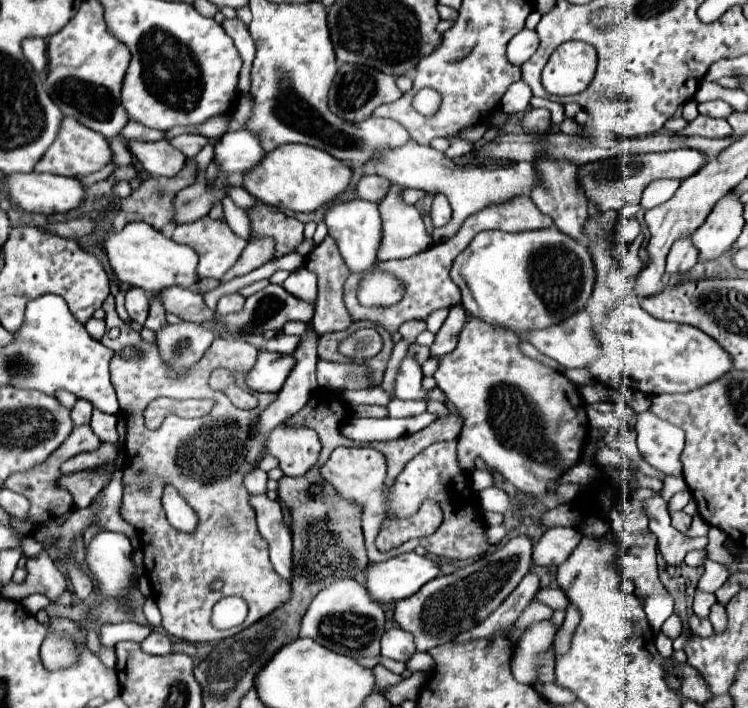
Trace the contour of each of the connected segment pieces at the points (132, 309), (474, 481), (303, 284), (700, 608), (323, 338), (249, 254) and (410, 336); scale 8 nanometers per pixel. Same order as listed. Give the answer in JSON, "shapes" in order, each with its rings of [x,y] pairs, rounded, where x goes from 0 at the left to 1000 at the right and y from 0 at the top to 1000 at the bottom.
{"shapes":[[[[176,405],[168,411],[168,439],[174,451],[193,459],[198,448],[198,422],[190,408]]],[[[634,662],[634,665],[628,668],[628,685],[631,685],[634,694],[644,694],[644,691],[655,688],[658,679],[660,679],[660,677],[658,677],[658,668],[652,668],[652,665],[647,665],[647,662]]],[[[409,377],[396,380],[382,397],[382,411],[398,422],[409,422],[409,428],[422,428],[422,388]]],[[[930,838],[930,846],[928,846],[928,866],[936,871],[936,874],[947,874],[949,869],[949,857],[957,852],[957,843],[952,838]]],[[[455,468],[428,473],[425,479],[425,506],[444,511],[461,513],[463,504],[457,504],[455,499],[444,499],[444,496],[452,496],[455,482],[463,479],[467,473],[465,470],[464,468]]],[[[364,338],[334,340],[334,346],[326,352],[326,357],[316,369],[316,374],[297,391],[294,400],[302,400],[302,397],[321,391],[321,388],[329,388],[329,386],[340,383],[342,377],[364,369],[364,363],[366,363],[366,340]]],[[[566,452],[544,453],[533,463],[537,477],[548,487],[556,483],[556,476],[567,466],[570,466],[570,458]]]]}

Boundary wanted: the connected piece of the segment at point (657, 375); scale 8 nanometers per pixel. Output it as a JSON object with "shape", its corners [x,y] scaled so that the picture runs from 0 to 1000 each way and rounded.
{"shape":[[[842,419],[802,453],[797,451],[794,468],[807,501],[821,504],[829,527],[850,538],[858,555],[920,555],[979,524],[979,507],[957,479],[949,479],[949,473],[922,459],[874,451]]]}

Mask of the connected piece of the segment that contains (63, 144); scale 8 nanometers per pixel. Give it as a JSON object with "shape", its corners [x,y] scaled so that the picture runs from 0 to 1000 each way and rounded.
{"shape":[[[88,165],[80,174],[78,194],[56,219],[56,225],[48,230],[48,244],[99,250],[110,261],[126,261],[128,256],[139,256],[150,242],[152,242],[152,230],[150,230],[150,213],[144,196],[139,191],[131,191],[128,185],[120,185],[118,179],[110,179],[110,174],[104,174],[102,168],[88,168]]]}

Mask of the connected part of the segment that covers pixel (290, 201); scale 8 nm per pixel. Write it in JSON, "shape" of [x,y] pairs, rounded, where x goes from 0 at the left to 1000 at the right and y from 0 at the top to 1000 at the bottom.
{"shape":[[[377,205],[358,216],[337,242],[326,244],[326,267],[345,284],[372,295],[417,301],[460,273],[468,261],[468,253],[471,239],[430,210],[414,205]]]}

